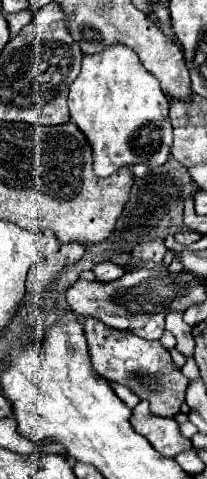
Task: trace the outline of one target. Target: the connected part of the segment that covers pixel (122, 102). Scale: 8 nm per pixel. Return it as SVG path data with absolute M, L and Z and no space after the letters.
M116 44L108 46L108 50L102 50L100 54L82 56L82 70L68 92L68 108L72 122L84 132L84 136L92 144L96 176L110 176L120 166L132 166L138 162L146 164L148 168L156 168L166 162L172 146L168 98L160 90L160 82L156 82L156 76L144 70L140 58L136 58L136 52L128 50L128 46Z

